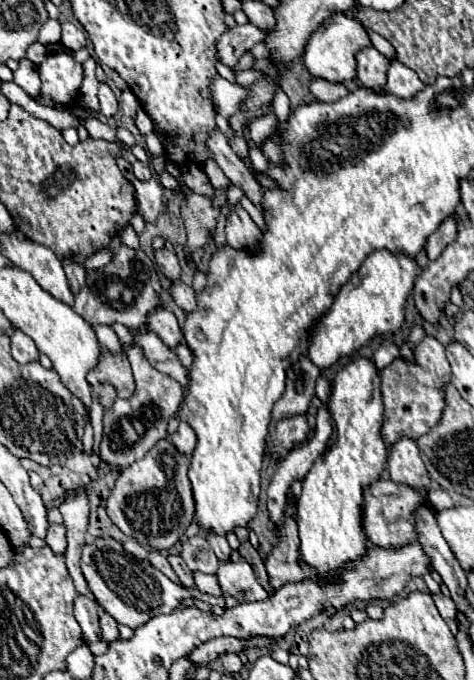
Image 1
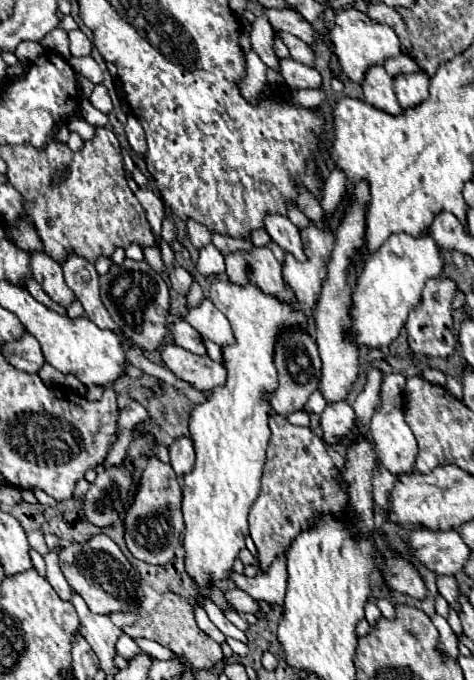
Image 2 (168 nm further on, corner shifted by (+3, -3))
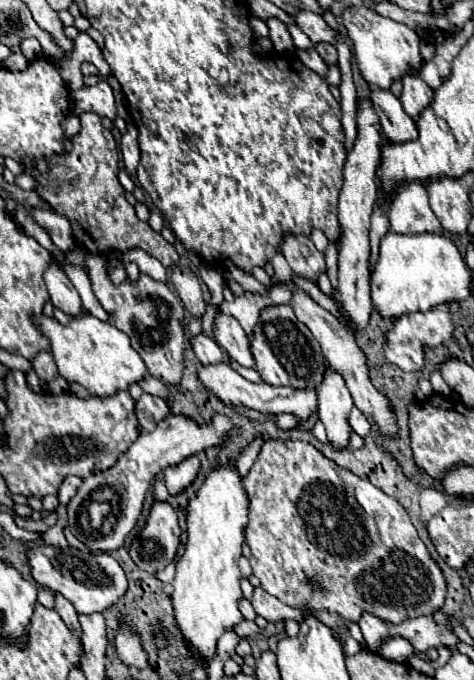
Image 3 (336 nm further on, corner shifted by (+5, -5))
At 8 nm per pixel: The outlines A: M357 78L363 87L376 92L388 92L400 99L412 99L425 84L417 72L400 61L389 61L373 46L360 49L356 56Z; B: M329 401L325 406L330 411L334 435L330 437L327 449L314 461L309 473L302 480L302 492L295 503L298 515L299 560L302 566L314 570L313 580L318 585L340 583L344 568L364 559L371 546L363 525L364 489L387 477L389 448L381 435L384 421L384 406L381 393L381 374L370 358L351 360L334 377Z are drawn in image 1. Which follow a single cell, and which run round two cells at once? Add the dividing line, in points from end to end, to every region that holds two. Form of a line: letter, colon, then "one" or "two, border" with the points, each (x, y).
A: two, border (392, 62), (386, 70), (384, 91)
B: one

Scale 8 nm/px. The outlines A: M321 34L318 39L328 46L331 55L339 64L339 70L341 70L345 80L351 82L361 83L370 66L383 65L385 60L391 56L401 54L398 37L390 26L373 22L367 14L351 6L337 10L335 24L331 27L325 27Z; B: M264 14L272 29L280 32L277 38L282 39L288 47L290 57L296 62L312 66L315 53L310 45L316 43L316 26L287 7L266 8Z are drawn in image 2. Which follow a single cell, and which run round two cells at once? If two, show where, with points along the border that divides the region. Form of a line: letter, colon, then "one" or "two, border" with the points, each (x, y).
A: one
B: two, border (280, 32), (286, 31), (291, 35), (295, 35), (309, 45)

